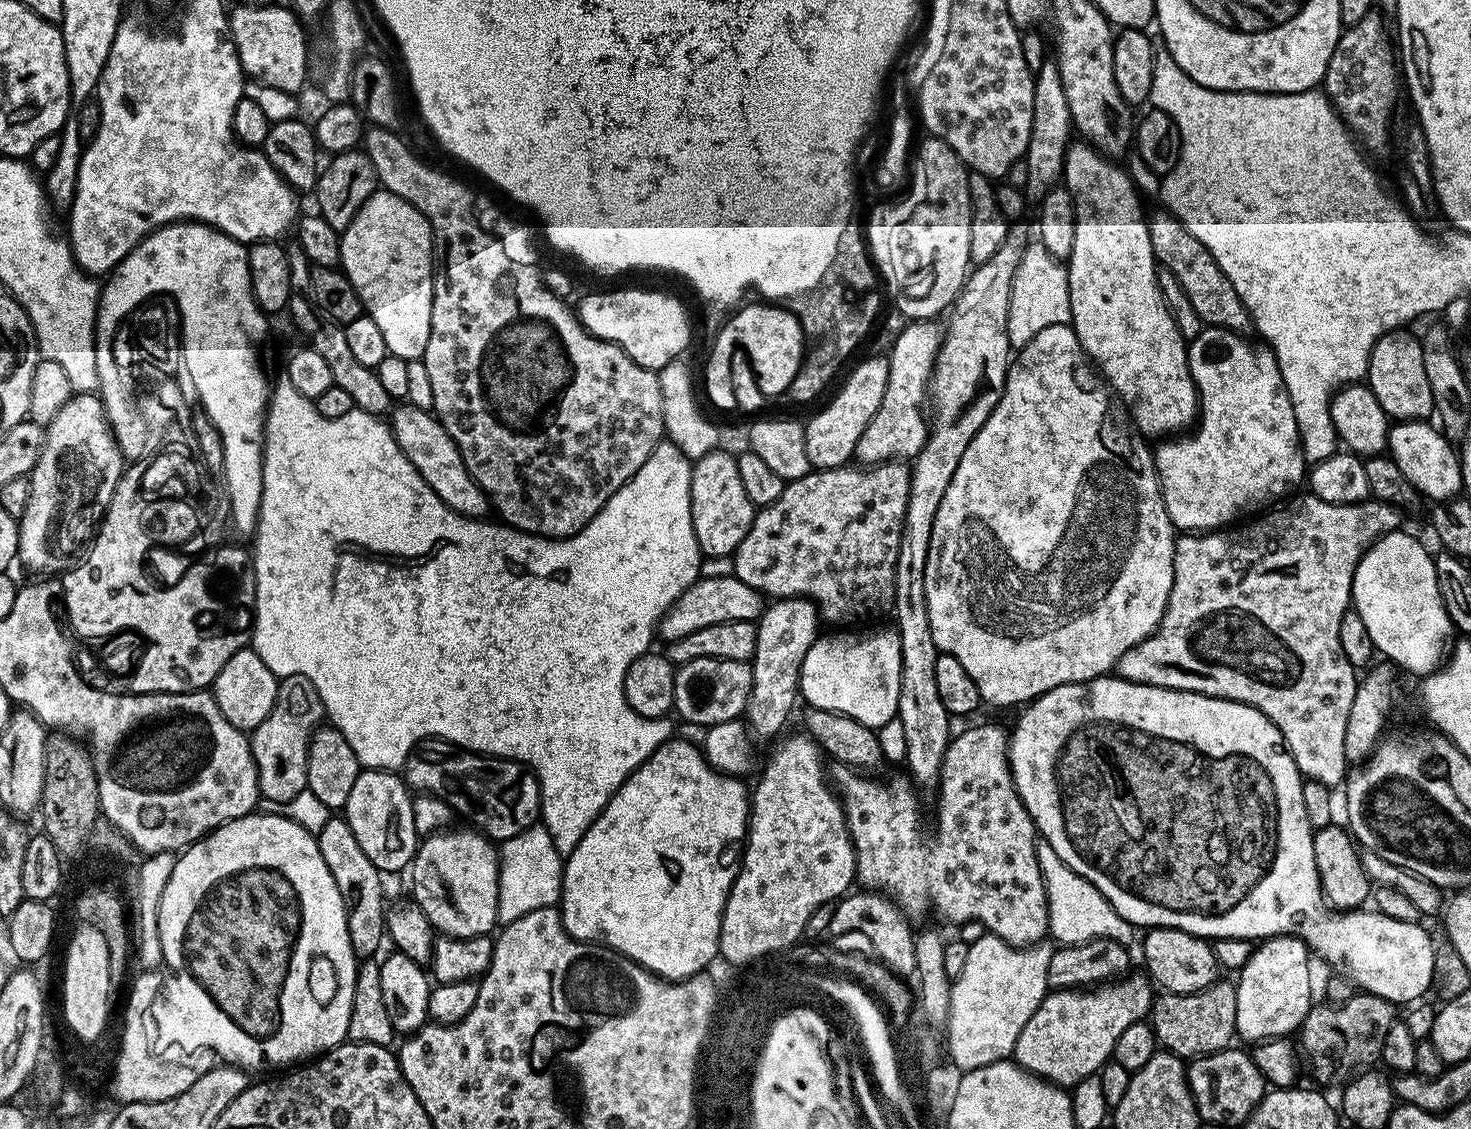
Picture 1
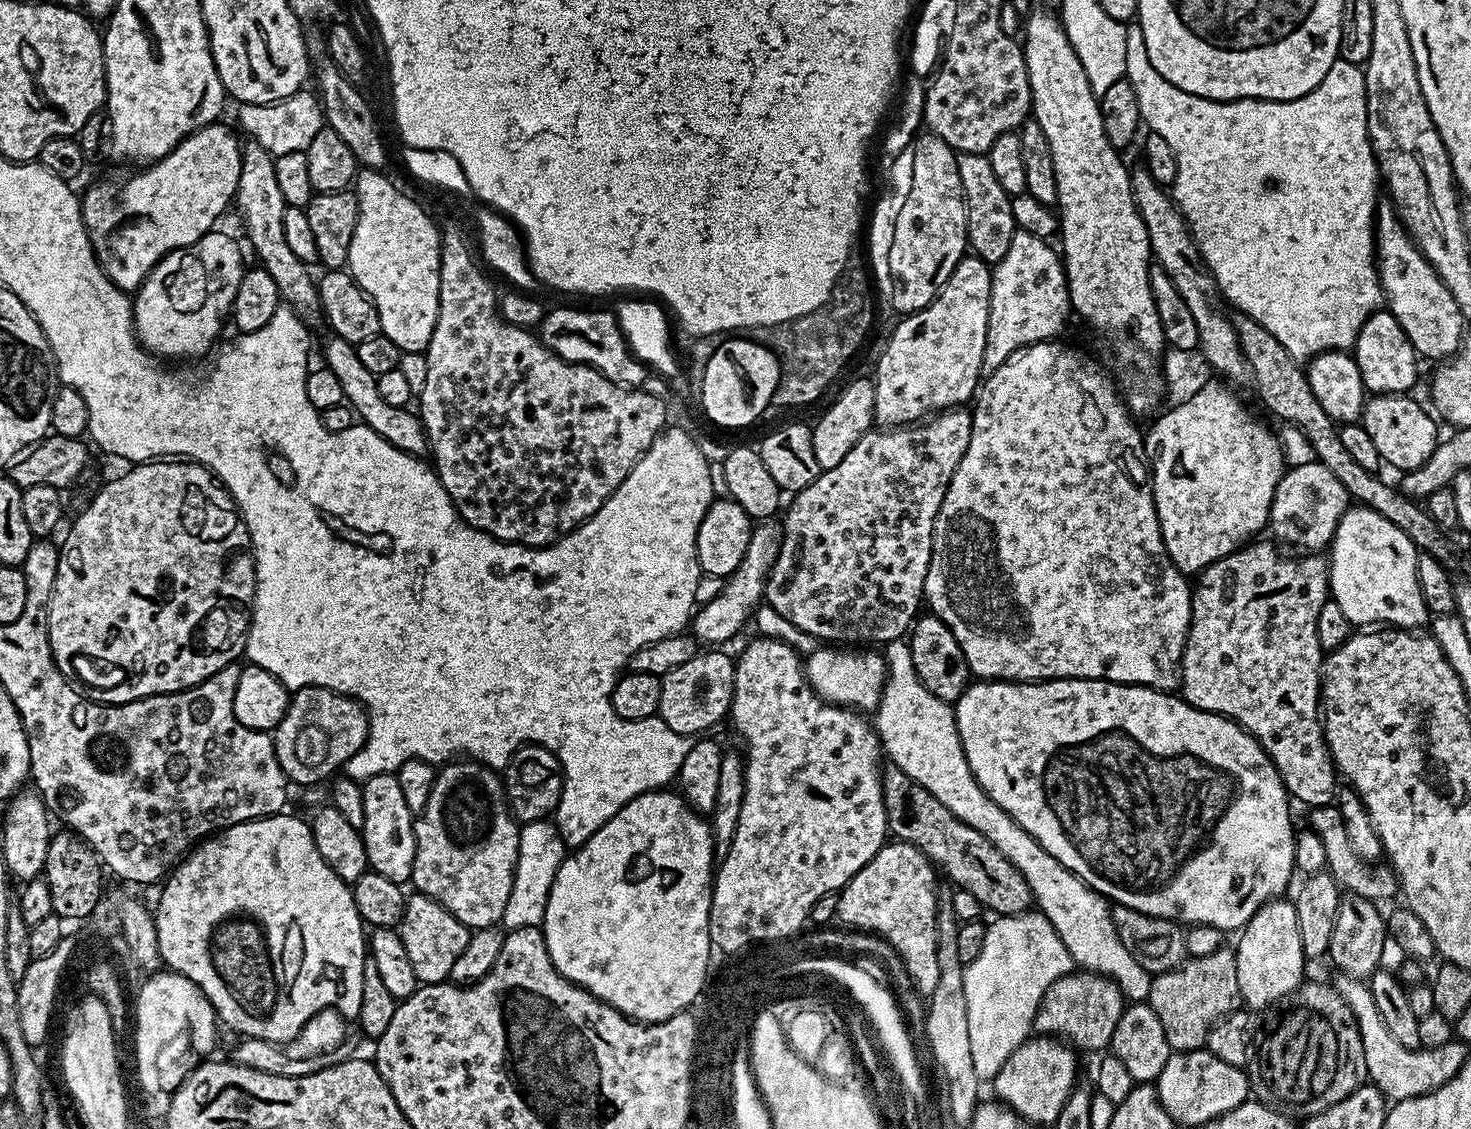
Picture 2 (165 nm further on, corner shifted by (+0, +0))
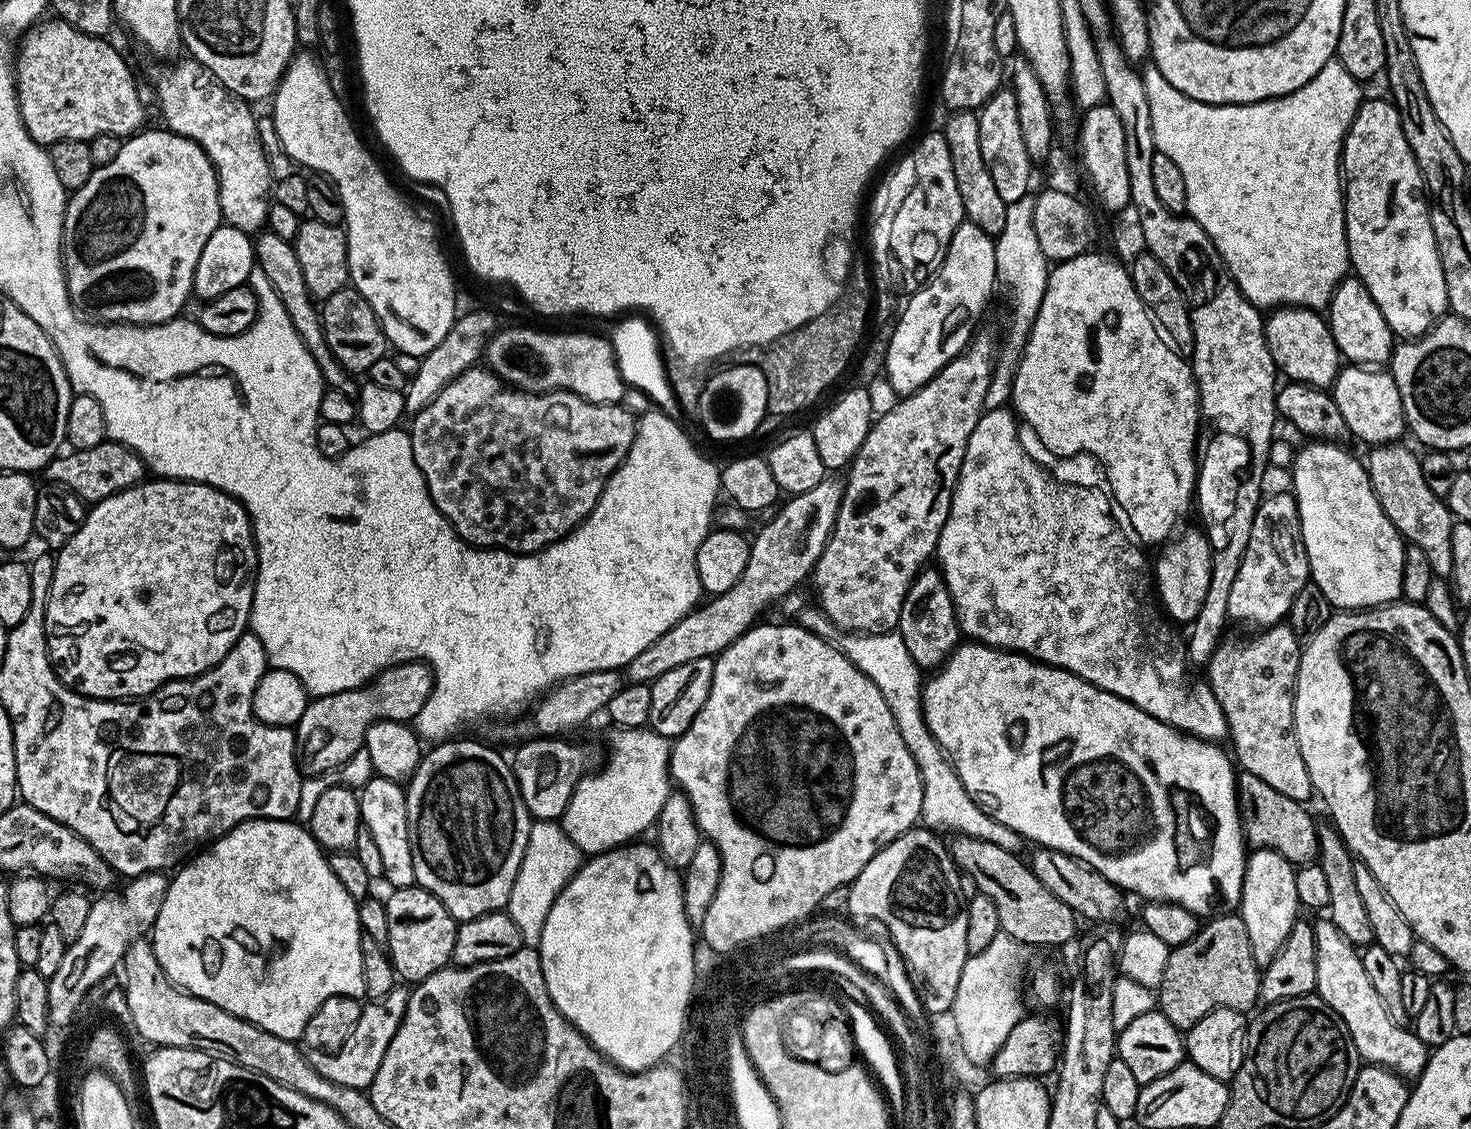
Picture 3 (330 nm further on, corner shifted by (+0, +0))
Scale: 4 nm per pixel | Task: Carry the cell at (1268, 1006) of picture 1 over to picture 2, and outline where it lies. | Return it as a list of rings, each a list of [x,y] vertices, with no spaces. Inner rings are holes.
[[[1277,898],[1263,904],[1248,919],[1239,936],[1240,941],[1234,944],[1238,990],[1241,1001],[1249,1009],[1263,1010],[1272,1004],[1279,1004],[1295,988],[1305,983],[1306,957],[1302,950],[1302,938],[1298,934],[1296,906],[1291,899]]]

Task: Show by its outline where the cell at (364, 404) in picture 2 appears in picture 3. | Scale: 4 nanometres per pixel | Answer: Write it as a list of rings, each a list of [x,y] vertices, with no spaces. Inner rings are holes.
[[[261,231],[254,240],[254,260],[258,267],[265,271],[266,278],[270,278],[274,290],[278,290],[278,298],[282,298],[282,306],[286,306],[286,314],[290,314],[290,322],[294,330],[298,330],[298,338],[302,338],[306,350],[310,350],[325,385],[351,393],[353,373],[346,371],[338,362],[338,358],[334,358],[330,346],[326,346],[324,327],[320,321],[320,308],[306,286],[306,277],[302,275],[302,266],[298,263],[295,243],[286,238],[278,238],[278,234],[273,232]]]

